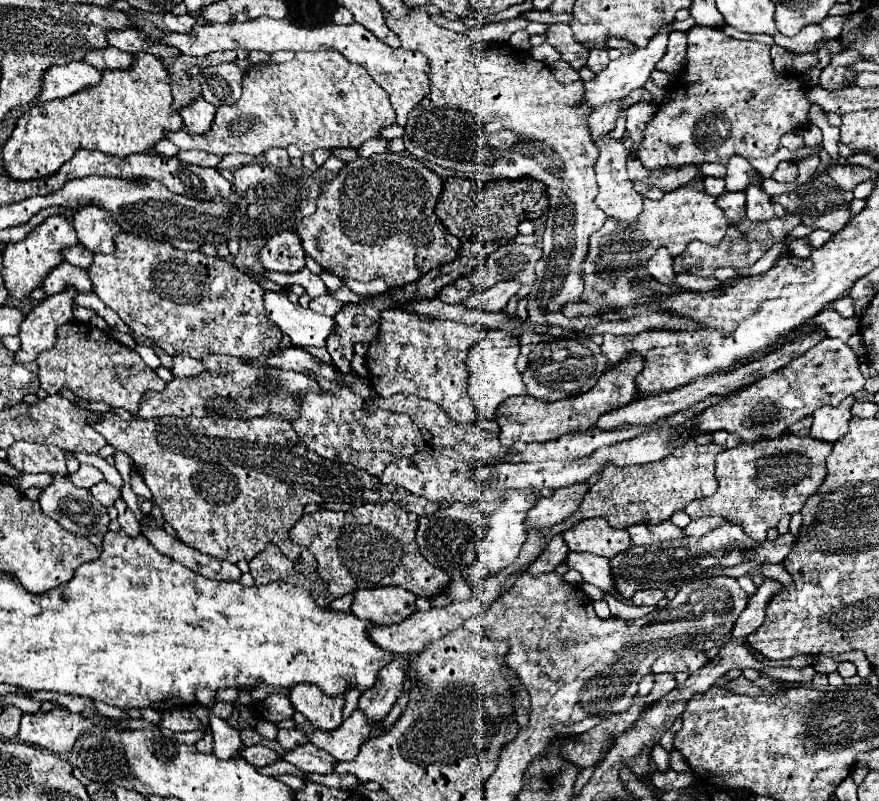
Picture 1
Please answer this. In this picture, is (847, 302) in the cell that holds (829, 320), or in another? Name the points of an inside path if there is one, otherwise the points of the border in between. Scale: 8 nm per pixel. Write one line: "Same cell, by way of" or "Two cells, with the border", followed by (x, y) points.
Two cells, with the border (832, 304), (832, 306), (835, 308), (835, 311), (839, 313), (842, 317), (855, 317)

